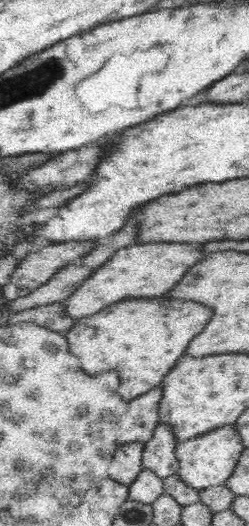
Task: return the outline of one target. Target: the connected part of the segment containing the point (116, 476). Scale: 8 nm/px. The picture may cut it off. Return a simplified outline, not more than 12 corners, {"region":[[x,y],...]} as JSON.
{"region":[[145,442],[113,452],[108,477],[124,485],[143,470]]}

